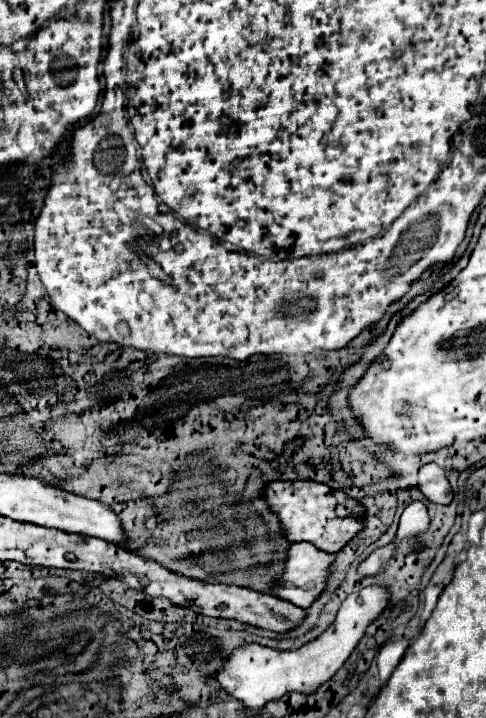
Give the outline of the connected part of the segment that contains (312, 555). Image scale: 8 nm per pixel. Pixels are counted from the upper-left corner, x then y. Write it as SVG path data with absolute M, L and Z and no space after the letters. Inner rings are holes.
M292 543L286 571L274 589L274 595L308 609L326 589L336 555L320 551L312 543Z

